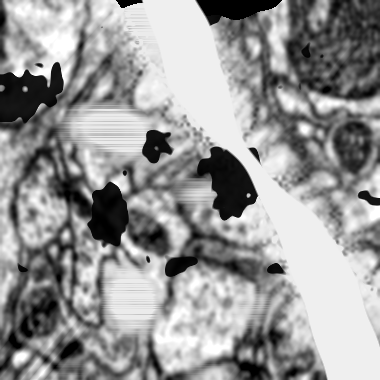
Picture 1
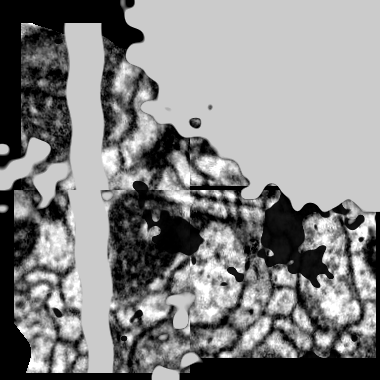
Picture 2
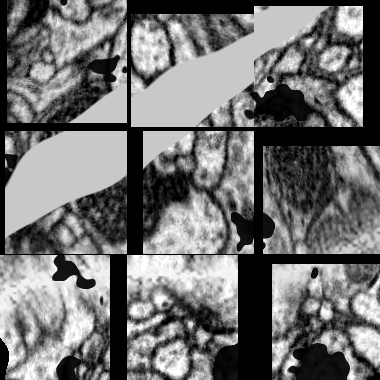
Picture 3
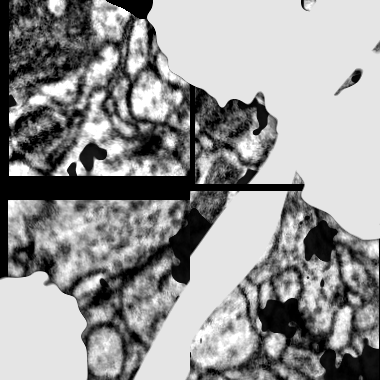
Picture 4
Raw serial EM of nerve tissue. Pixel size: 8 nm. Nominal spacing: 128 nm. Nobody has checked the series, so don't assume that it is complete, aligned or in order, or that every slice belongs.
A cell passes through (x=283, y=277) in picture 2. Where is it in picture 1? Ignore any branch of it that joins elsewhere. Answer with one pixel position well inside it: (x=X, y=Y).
(x=44, y=321)

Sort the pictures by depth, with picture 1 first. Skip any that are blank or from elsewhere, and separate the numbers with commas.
1, 4, 2, 3

